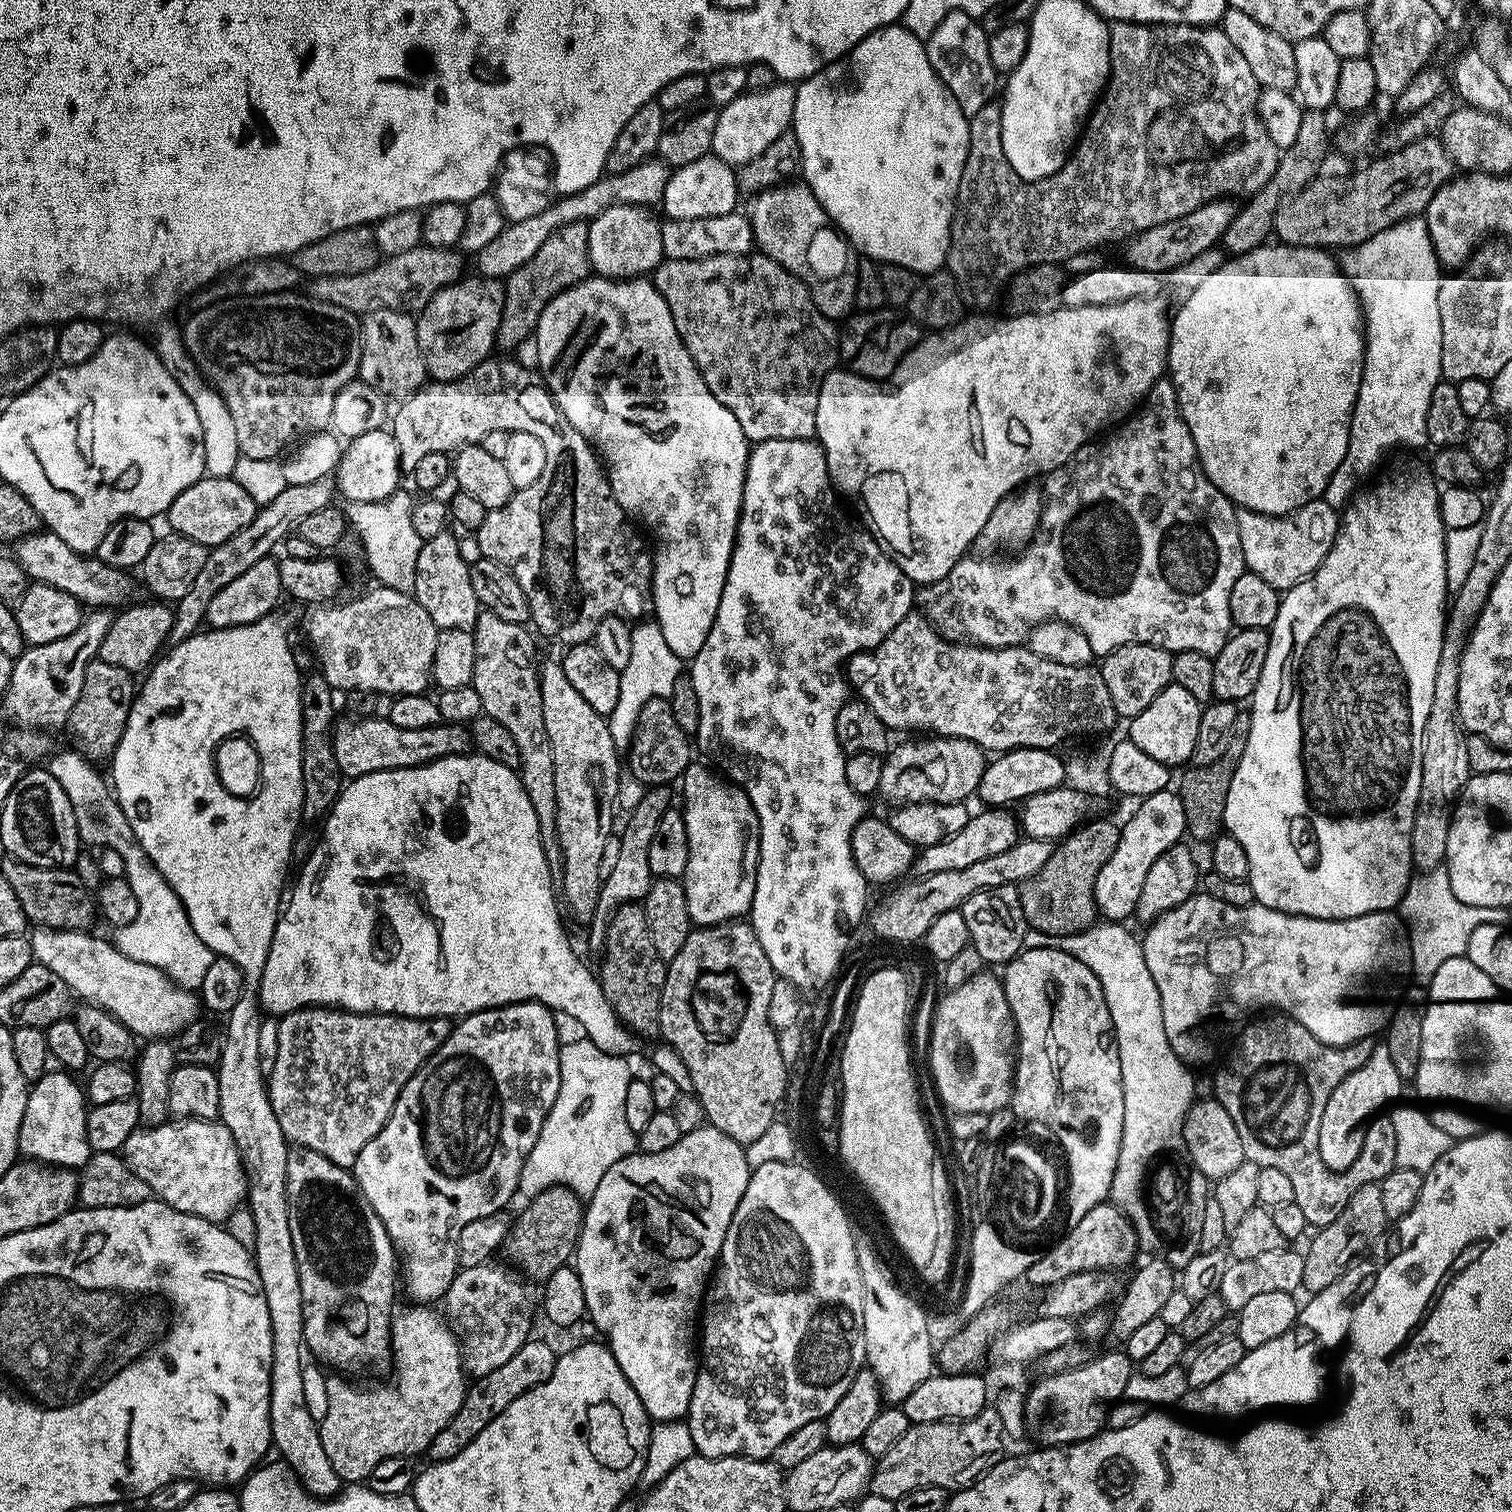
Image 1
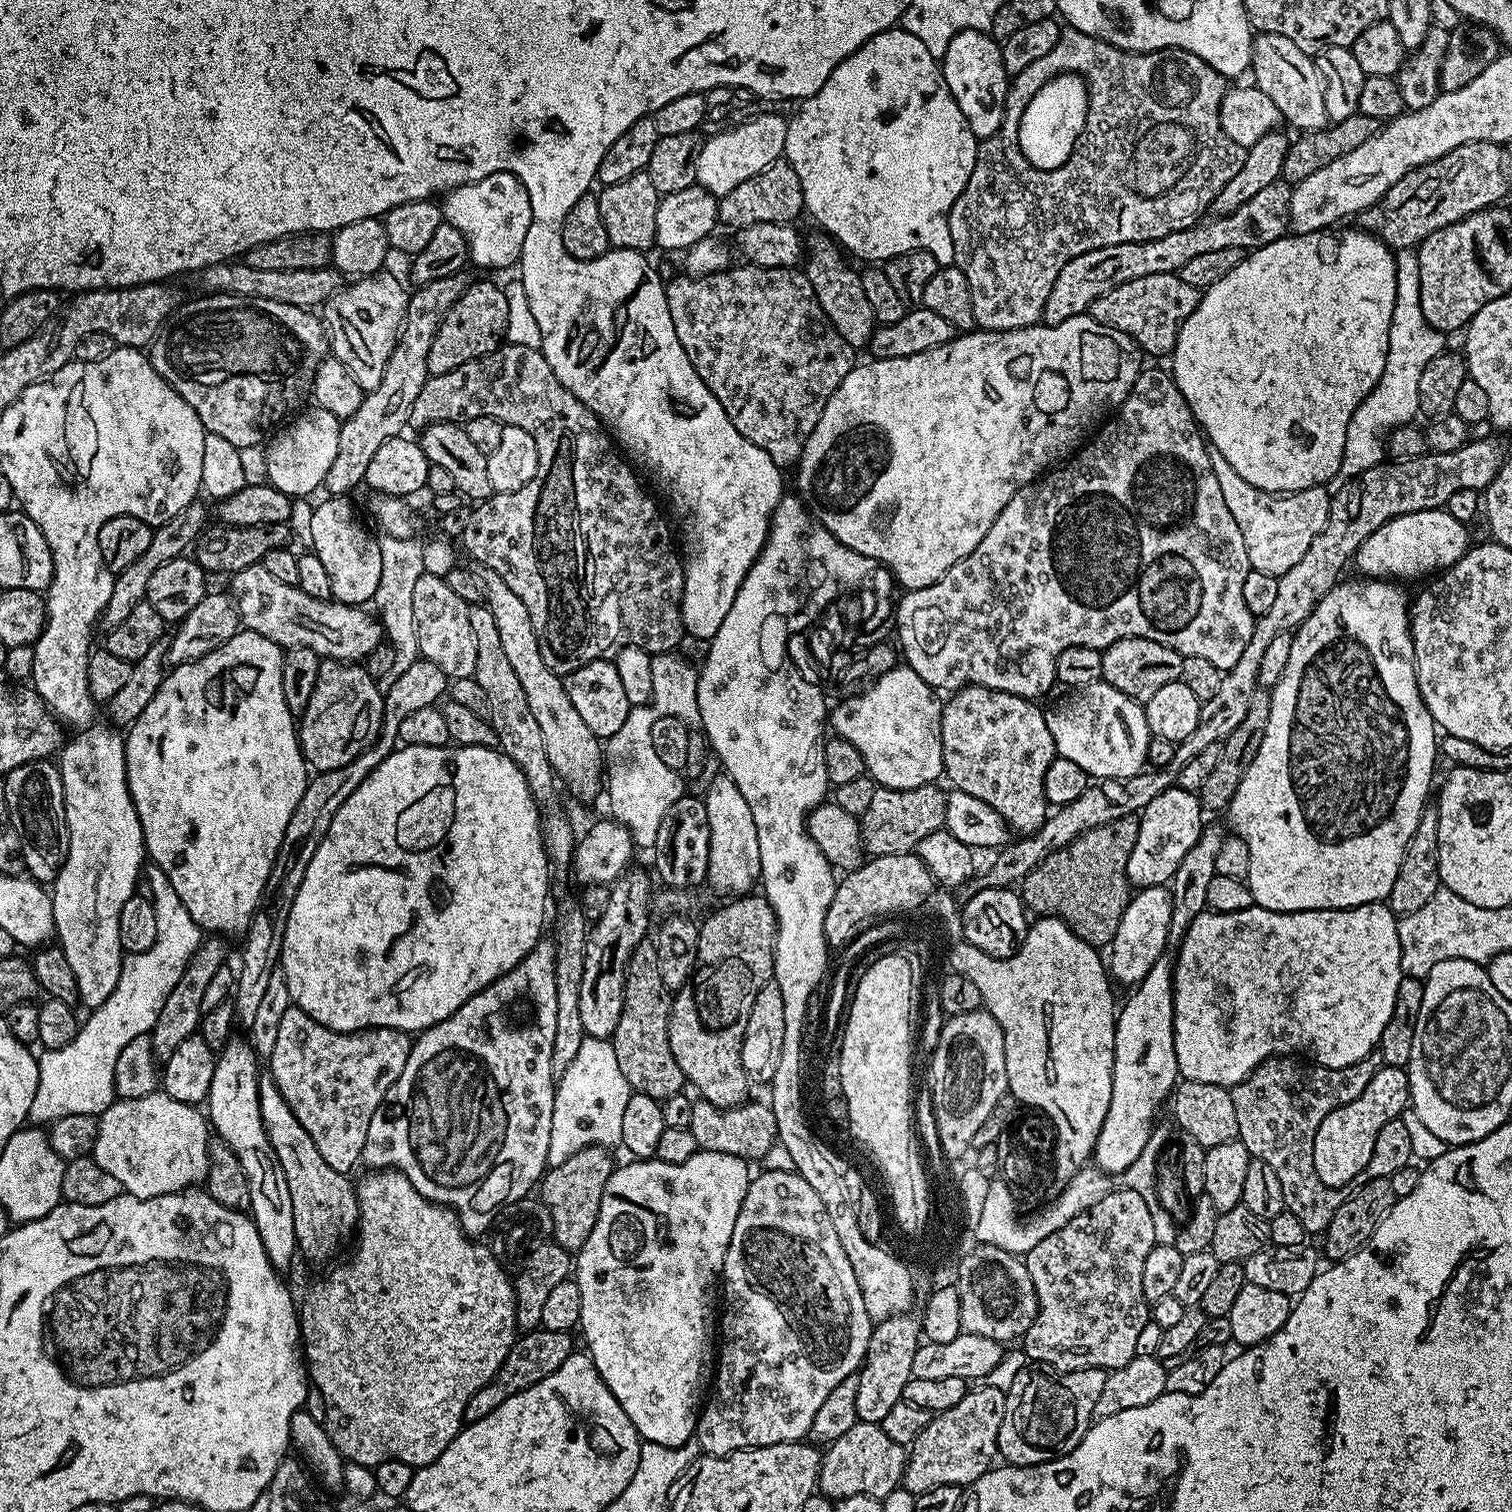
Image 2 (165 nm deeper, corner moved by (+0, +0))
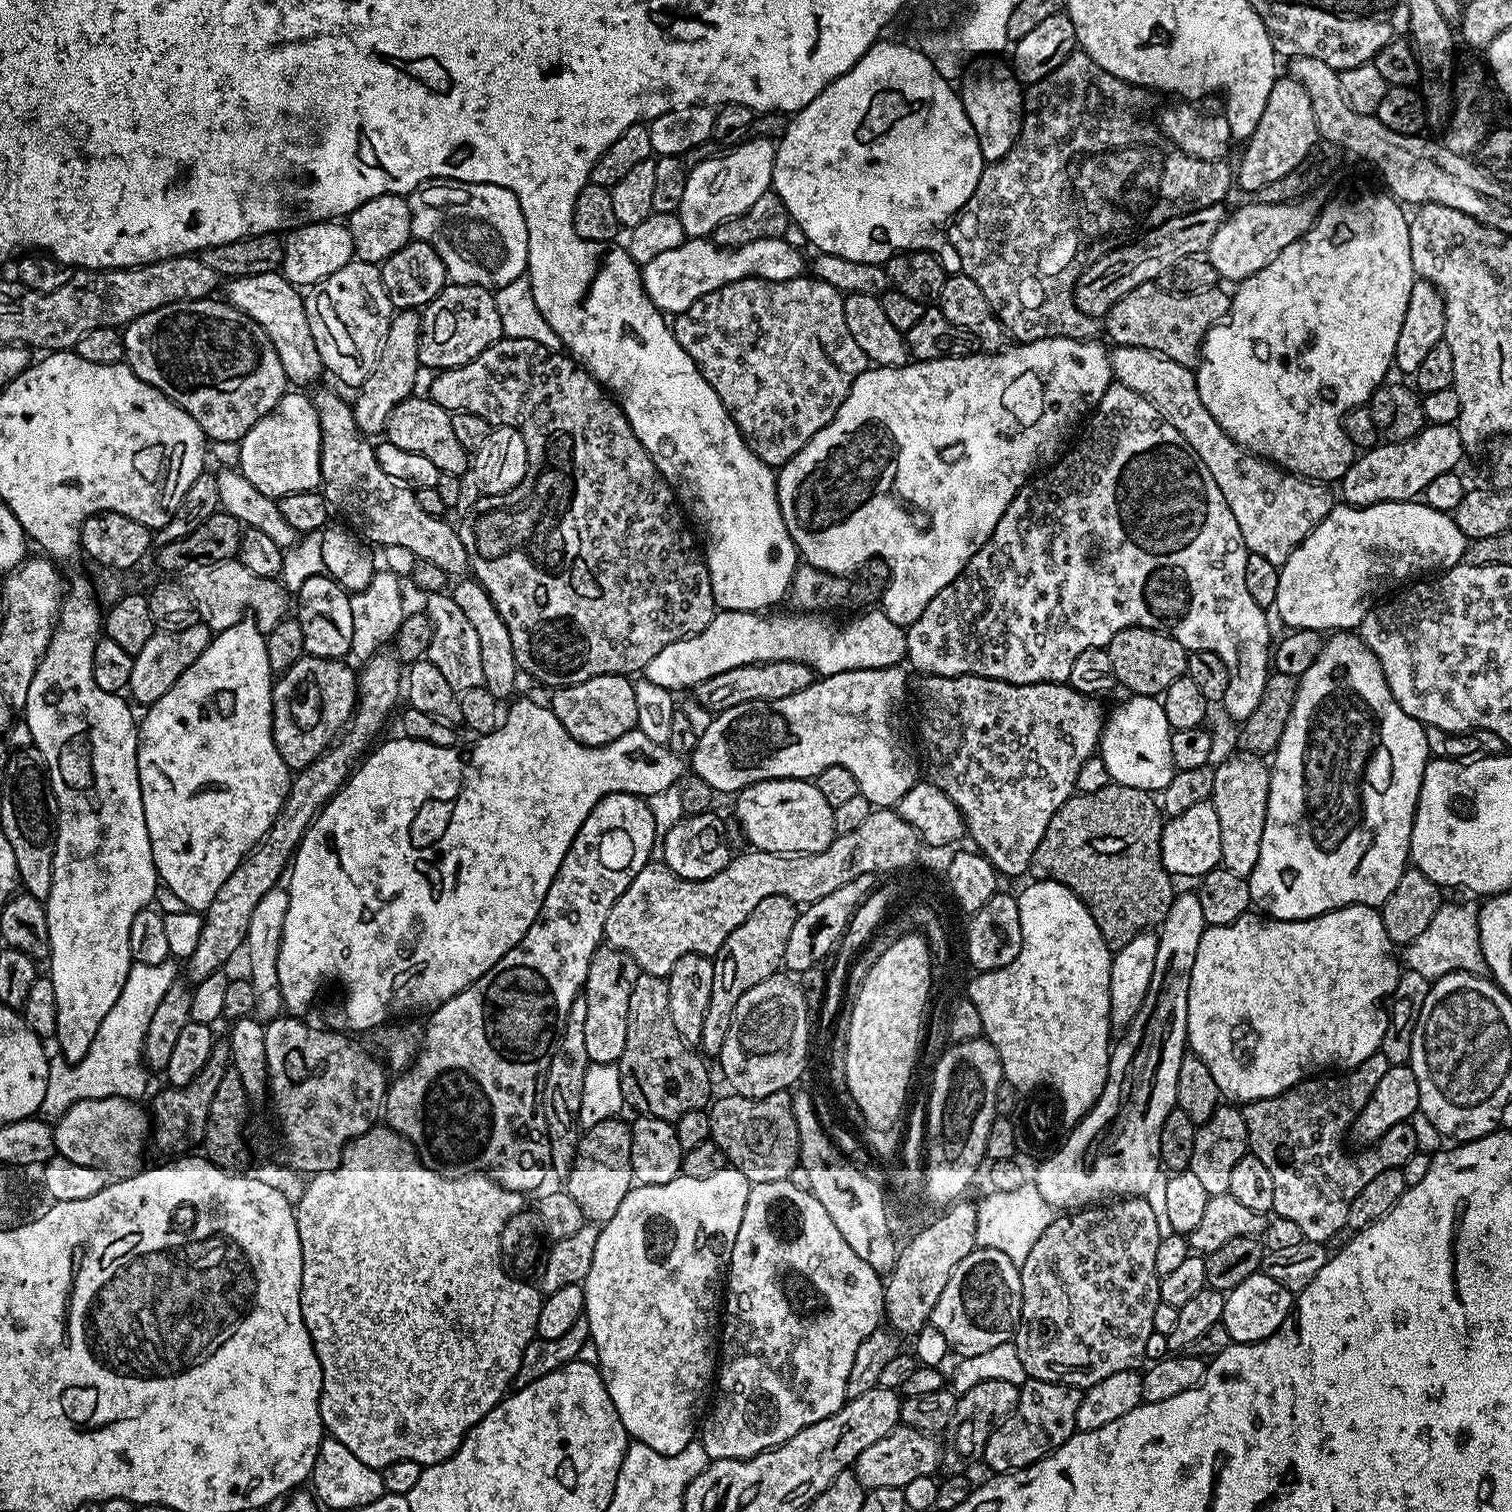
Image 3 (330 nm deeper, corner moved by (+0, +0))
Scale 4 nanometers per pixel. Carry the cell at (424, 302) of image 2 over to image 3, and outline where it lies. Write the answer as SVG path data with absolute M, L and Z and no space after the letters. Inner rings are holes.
M400 310L393 315L374 370L370 370L363 384L359 385L357 392L360 393L357 394L356 400L351 401L354 422L365 437L372 438L375 432L383 433L388 427L388 419L394 406L398 406L417 391L416 375L422 372L418 358L420 317L421 313L416 310Z

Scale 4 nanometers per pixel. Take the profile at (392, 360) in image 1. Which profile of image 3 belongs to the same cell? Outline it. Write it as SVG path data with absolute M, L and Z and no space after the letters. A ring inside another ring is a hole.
M353 258L346 266L342 266L334 274L330 274L321 283L307 293L308 321L310 334L314 334L314 346L318 346L318 354L322 358L325 369L333 372L344 384L359 386L374 370L380 347L384 344L384 335L394 315L390 298L386 298L386 286L382 286L380 269L375 264Z

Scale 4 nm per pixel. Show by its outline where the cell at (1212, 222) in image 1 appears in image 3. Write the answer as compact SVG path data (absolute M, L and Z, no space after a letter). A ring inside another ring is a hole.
M1290 74L1281 75L1266 98L1266 110L1254 126L1252 135L1247 137L1244 153L1240 156L1240 165L1235 165L1234 180L1244 192L1256 194L1264 186L1270 185L1278 178L1283 178L1298 167L1309 154L1318 139L1314 106L1310 96Z

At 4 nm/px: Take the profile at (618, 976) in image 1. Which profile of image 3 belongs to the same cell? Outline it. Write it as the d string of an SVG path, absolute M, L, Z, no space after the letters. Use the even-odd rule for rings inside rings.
M660 982L656 992L640 992L634 990L630 994L630 1010L626 1026L626 1046L618 1061L620 1070L620 1085L624 1095L625 1105L640 1114L647 1114L675 1122L682 1114L695 1108L703 1109L713 1095L712 1084L708 1081L708 1068L700 1056L695 1056L693 1049L684 1043L684 1039L674 1030L674 1018L670 1018L670 994L667 983Z

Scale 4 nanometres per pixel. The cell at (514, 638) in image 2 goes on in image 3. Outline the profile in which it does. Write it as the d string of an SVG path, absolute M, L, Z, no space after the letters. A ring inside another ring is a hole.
M336 392L315 394L314 403L322 430L320 482L322 495L329 505L335 511L337 508L369 545L406 547L416 560L434 562L449 578L463 577L469 571L468 555L459 531L453 525L451 528L447 519L426 514L415 501L415 491L390 478L390 474L378 466L375 447L354 422L351 403Z

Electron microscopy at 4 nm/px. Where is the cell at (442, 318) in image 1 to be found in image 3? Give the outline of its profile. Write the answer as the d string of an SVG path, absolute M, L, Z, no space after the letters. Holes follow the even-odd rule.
M445 284L430 303L424 305L420 317L418 358L425 369L457 368L482 354L504 336L502 321L489 289L473 284Z

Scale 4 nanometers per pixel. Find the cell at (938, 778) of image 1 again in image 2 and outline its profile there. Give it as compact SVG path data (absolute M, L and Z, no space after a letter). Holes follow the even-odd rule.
M936 784L914 787L906 791L877 787L869 809L860 817L861 840L865 851L872 856L885 856L915 851L926 835L941 831L945 822L947 795Z

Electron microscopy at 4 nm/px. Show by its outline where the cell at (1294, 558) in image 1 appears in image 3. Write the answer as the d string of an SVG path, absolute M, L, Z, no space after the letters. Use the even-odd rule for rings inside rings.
M1116 346L1110 355L1115 383L1130 386L1130 390L1149 400L1171 422L1174 430L1190 442L1198 458L1206 462L1206 470L1210 470L1214 482L1218 482L1218 490L1222 490L1222 498L1226 498L1226 506L1230 506L1230 514L1234 514L1234 522L1238 522L1249 552L1277 566L1284 564L1292 551L1332 513L1334 501L1327 483L1305 480L1303 476L1286 472L1247 452L1229 438L1226 430L1214 422L1210 410L1202 406L1193 369L1166 358L1161 352L1138 346Z

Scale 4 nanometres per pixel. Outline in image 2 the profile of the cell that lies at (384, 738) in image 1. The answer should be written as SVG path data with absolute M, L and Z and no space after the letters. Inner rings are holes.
M321 659L318 680L314 682L314 694L310 694L310 702L306 702L306 710L298 718L298 735L304 761L309 769L316 772L338 770L338 766L354 762L358 754L362 754L376 743L383 721L384 694L379 692L376 681L372 680L367 670L356 662Z

